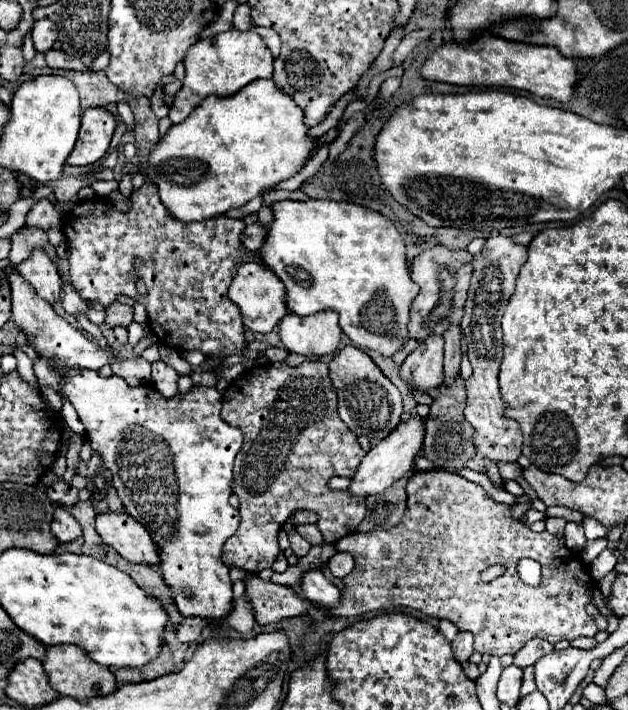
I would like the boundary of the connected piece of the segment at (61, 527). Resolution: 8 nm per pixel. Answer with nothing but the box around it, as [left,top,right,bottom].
[52,508,82,542]

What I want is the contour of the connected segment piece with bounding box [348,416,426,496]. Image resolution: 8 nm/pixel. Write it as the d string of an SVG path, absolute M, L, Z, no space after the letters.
M410 418L406 422L402 422L398 426L398 430L392 430L392 434L388 434L388 438L380 440L360 462L352 484L348 488L348 492L356 494L356 496L370 496L370 494L380 494L384 492L388 486L392 486L396 480L400 480L414 464L414 458L420 452L420 446L424 442L424 430L426 430L426 418Z

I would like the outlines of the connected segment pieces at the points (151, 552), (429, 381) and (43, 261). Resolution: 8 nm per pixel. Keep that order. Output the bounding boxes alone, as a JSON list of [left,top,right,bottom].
[[96,512,160,564],[400,336,444,392],[18,248,62,304]]

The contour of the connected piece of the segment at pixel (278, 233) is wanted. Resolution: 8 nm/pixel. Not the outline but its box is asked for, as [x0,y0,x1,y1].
[258,198,418,356]

